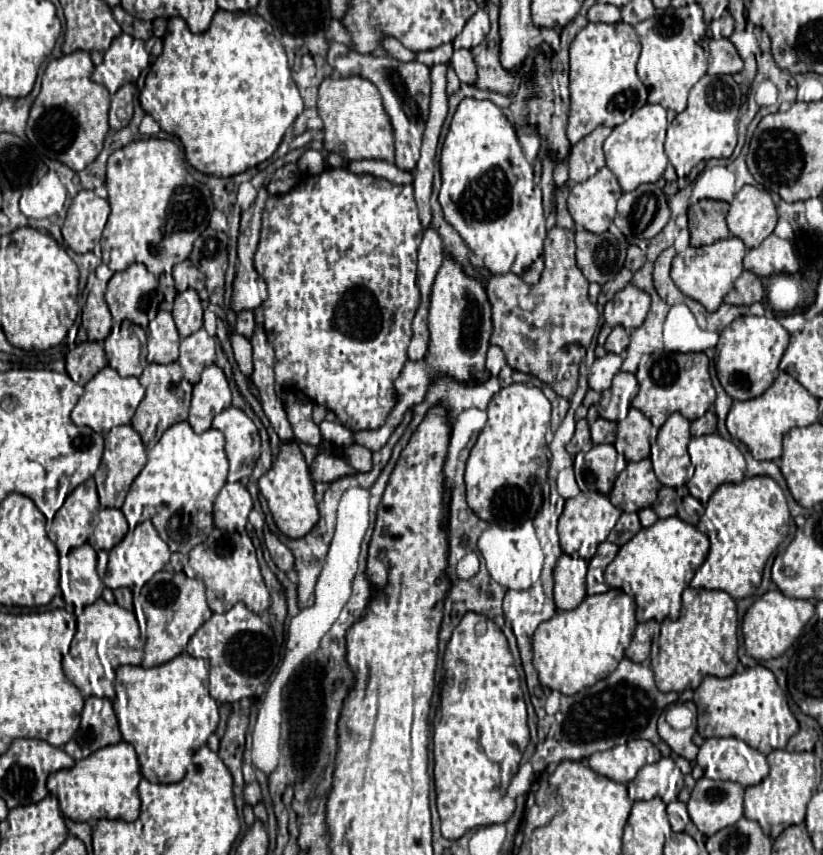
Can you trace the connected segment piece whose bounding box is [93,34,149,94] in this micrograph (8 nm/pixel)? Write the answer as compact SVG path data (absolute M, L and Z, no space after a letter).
M121 34L105 52L103 64L95 68L93 80L115 94L123 84L137 82L141 70L147 66L149 54L143 48L143 42L137 42L129 34Z

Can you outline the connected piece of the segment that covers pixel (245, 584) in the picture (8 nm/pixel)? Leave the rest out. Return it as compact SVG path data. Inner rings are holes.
M215 528L203 544L195 546L189 552L189 560L183 567L183 571L189 578L201 578L205 582L207 604L209 604L209 608L213 612L227 612L237 602L245 602L245 606L249 610L253 610L255 614L263 614L269 608L269 604L271 604L269 590L265 586L265 582L263 582L261 572L259 572L259 562L257 562L257 556L255 556L255 546L253 546L253 542L251 542L249 536L241 536L239 532L225 532L225 530Z

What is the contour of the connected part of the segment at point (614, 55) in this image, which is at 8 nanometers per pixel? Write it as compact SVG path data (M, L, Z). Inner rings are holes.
M589 22L569 48L571 54L571 114L569 114L569 128L567 138L571 144L579 142L587 134L591 134L597 126L615 128L629 120L629 116L645 106L647 102L647 88L639 80L635 72L637 58L641 54L641 42L635 30L625 24L593 24Z

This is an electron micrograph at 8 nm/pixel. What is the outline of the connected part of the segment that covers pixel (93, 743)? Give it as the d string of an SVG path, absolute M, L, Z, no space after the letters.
M91 696L85 700L79 730L63 746L63 750L73 760L81 760L87 758L91 752L117 742L121 742L121 732L119 732L119 724L111 700Z

